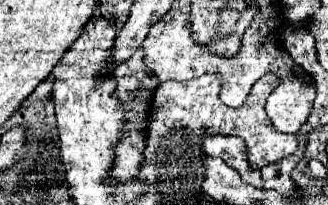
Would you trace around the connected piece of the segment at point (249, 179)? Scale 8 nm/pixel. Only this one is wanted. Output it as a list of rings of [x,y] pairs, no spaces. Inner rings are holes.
[[[206,136],[202,142],[202,150],[206,156],[218,156],[228,166],[240,172],[242,182],[262,188],[262,178],[258,170],[250,170],[246,162],[246,148],[242,138],[238,136]]]

